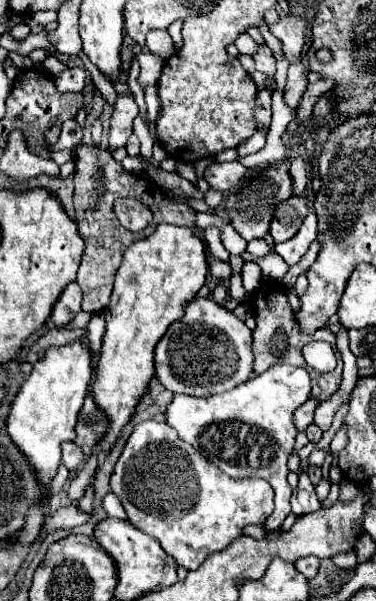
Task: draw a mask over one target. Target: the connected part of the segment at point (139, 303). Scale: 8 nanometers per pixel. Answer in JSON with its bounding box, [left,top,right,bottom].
[68,225,208,501]

